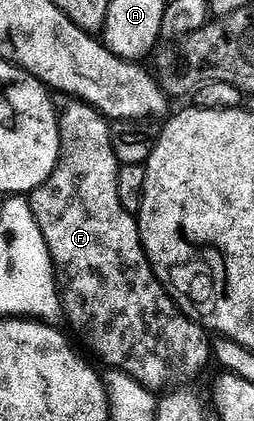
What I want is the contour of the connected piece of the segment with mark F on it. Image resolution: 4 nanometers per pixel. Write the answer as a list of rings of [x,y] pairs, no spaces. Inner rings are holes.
[[[69,100],[66,101],[66,106],[63,105],[60,107],[59,110],[59,117],[57,119],[57,123],[59,124],[59,132],[61,133],[61,155],[59,156],[59,160],[55,164],[55,172],[51,172],[51,176],[47,181],[44,182],[41,187],[37,190],[33,191],[32,194],[28,195],[29,199],[29,207],[33,210],[33,215],[35,216],[35,220],[39,224],[39,232],[43,232],[43,240],[47,244],[47,248],[49,249],[49,254],[53,258],[53,264],[56,270],[57,275],[57,284],[61,291],[61,309],[63,311],[63,318],[64,321],[69,321],[69,326],[71,329],[74,330],[75,333],[81,337],[81,342],[83,345],[86,346],[87,349],[90,350],[91,353],[94,354],[95,357],[98,358],[96,361],[98,363],[106,362],[105,366],[108,367],[110,370],[121,370],[123,373],[126,373],[127,376],[133,377],[140,385],[143,385],[152,392],[165,392],[168,391],[170,388],[176,387],[173,386],[176,382],[185,382],[188,378],[197,378],[200,376],[201,373],[205,370],[205,365],[208,362],[211,362],[211,338],[208,333],[200,326],[199,323],[193,321],[192,318],[188,318],[180,308],[178,308],[176,302],[173,301],[173,298],[170,294],[165,290],[165,285],[157,279],[155,276],[155,272],[153,271],[153,266],[149,262],[149,257],[145,255],[145,249],[143,248],[143,244],[141,243],[141,229],[137,227],[137,218],[134,215],[128,214],[123,207],[119,204],[119,188],[117,187],[117,171],[119,169],[119,163],[117,157],[115,156],[115,148],[113,147],[113,136],[114,131],[112,129],[109,130],[109,122],[110,119],[106,117],[106,115],[100,114],[100,112],[95,109],[94,106],[88,106],[86,102],[80,100]]]

